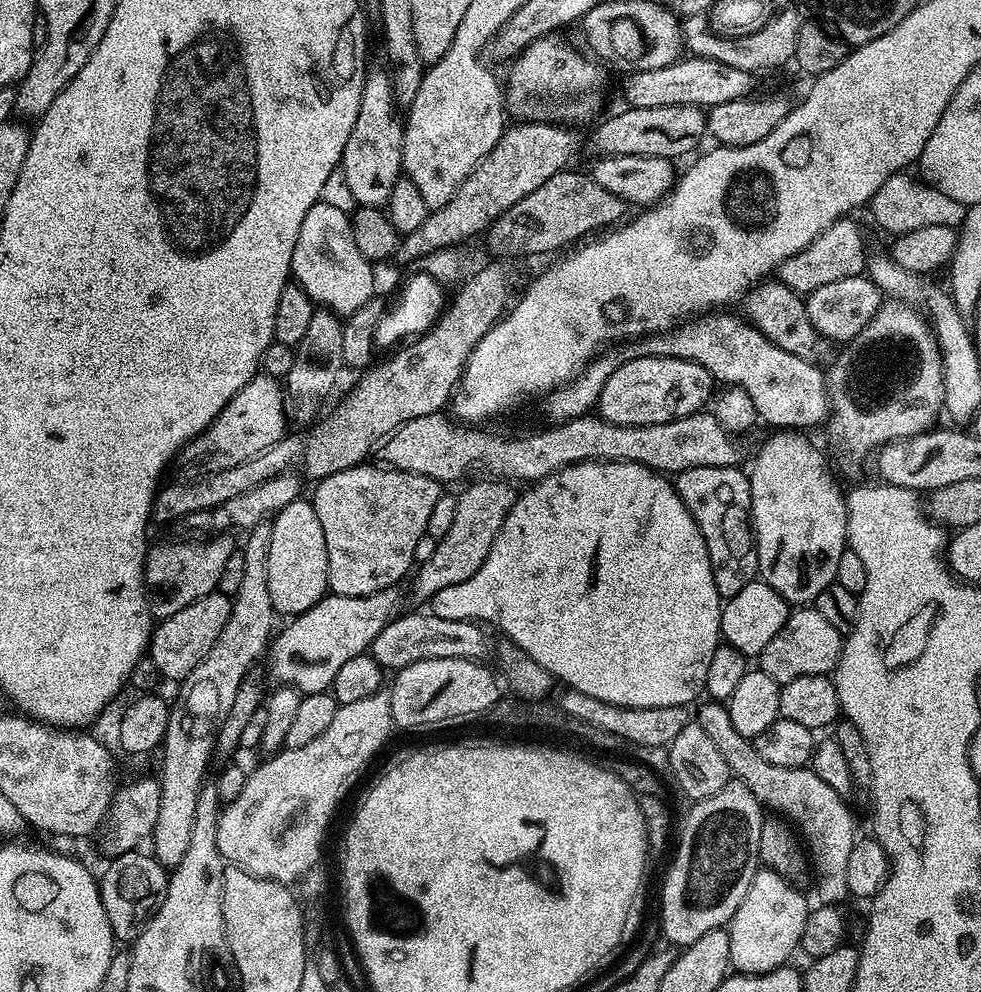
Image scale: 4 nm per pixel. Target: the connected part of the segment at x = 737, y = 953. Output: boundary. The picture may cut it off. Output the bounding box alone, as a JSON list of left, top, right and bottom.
[726,867,810,976]

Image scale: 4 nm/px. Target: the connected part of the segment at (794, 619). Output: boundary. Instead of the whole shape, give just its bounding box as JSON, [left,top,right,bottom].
[758,606,843,686]

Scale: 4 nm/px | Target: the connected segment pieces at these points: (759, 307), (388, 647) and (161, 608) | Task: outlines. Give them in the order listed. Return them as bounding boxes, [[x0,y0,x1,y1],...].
[[742,282,838,365],[370,610,488,670],[144,534,234,618]]

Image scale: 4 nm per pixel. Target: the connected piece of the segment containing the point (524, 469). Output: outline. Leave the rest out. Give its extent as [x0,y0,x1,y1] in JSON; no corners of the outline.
[379,410,737,486]

